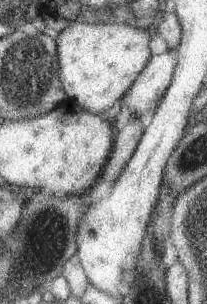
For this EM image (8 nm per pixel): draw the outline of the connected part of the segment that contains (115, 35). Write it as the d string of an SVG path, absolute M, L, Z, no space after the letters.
M72 21L55 39L60 82L67 99L92 114L103 114L118 103L152 56L147 30L116 23Z

